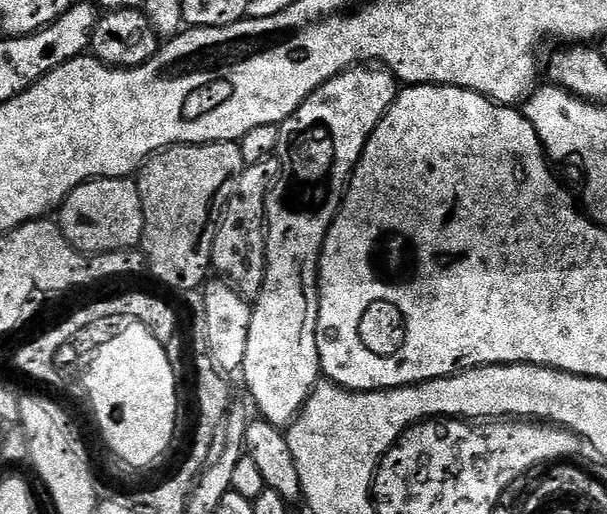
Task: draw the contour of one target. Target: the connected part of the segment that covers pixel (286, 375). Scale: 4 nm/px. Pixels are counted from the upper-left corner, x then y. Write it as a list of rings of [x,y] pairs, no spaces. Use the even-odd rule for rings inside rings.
[[[354,65],[347,71],[340,71],[335,77],[331,77],[315,93],[291,113],[284,123],[280,124],[281,132],[279,133],[279,145],[277,146],[275,157],[281,163],[281,175],[274,183],[269,196],[265,202],[265,221],[267,224],[267,265],[265,266],[265,276],[263,277],[263,289],[257,295],[255,302],[252,304],[253,316],[251,317],[251,333],[247,337],[247,357],[243,357],[243,365],[239,372],[240,378],[245,378],[245,387],[249,390],[249,395],[253,398],[253,403],[258,407],[260,418],[267,420],[271,425],[282,429],[288,428],[289,424],[296,419],[299,412],[305,408],[305,402],[308,401],[309,395],[317,386],[322,378],[321,358],[319,357],[319,345],[317,344],[317,322],[319,321],[319,276],[321,273],[321,250],[325,244],[325,238],[329,232],[330,225],[337,215],[337,210],[341,208],[341,200],[345,198],[347,184],[353,177],[353,171],[357,168],[357,163],[361,159],[363,149],[367,145],[370,133],[377,128],[379,121],[387,113],[387,109],[397,100],[399,90],[399,81],[393,74],[381,65]]]

